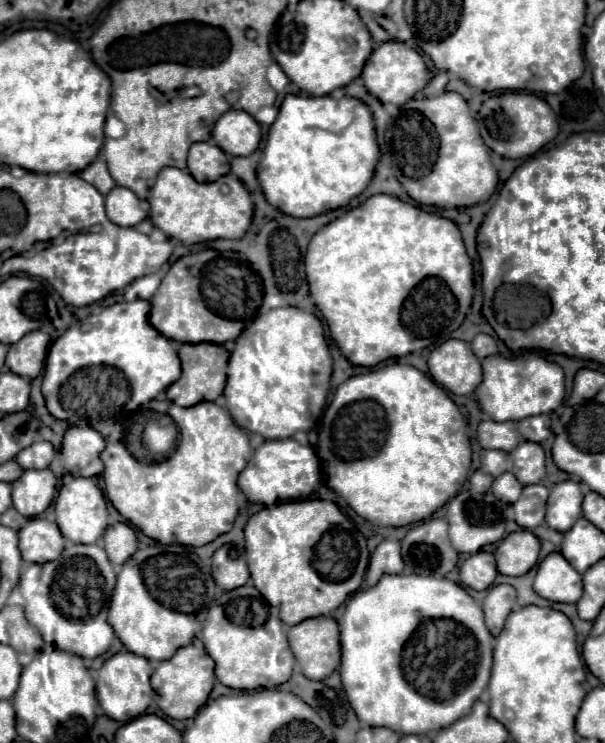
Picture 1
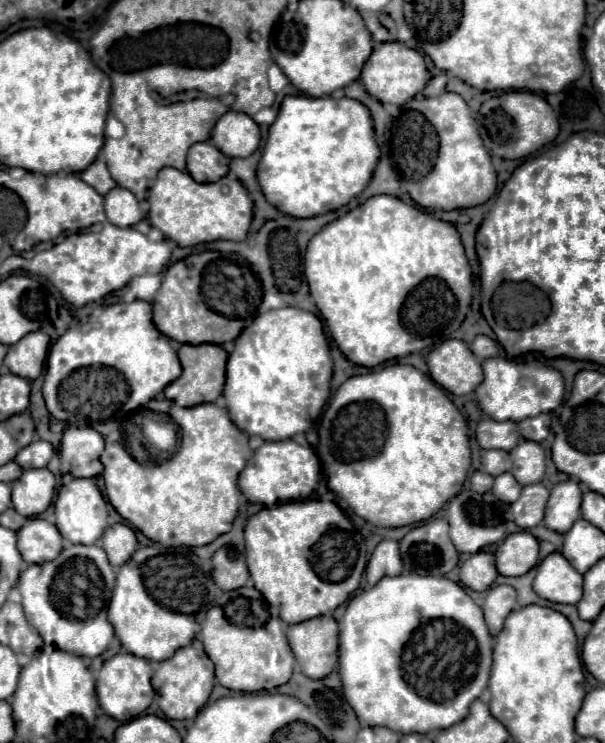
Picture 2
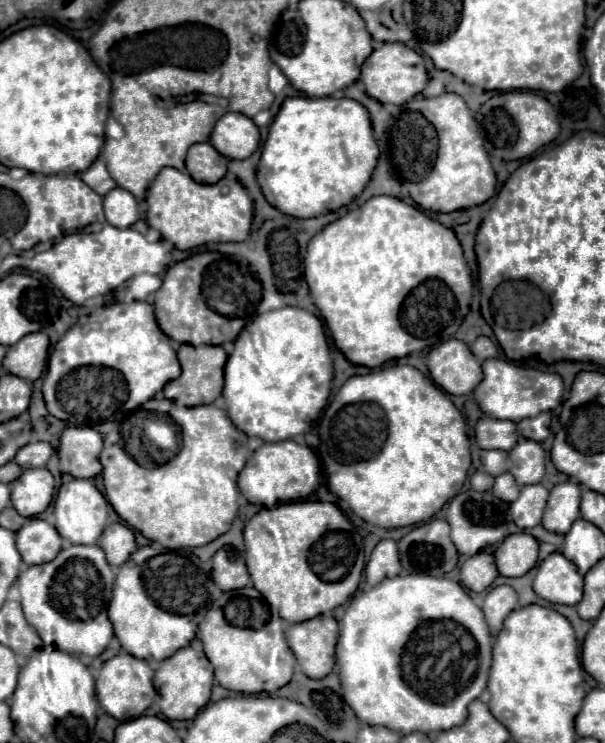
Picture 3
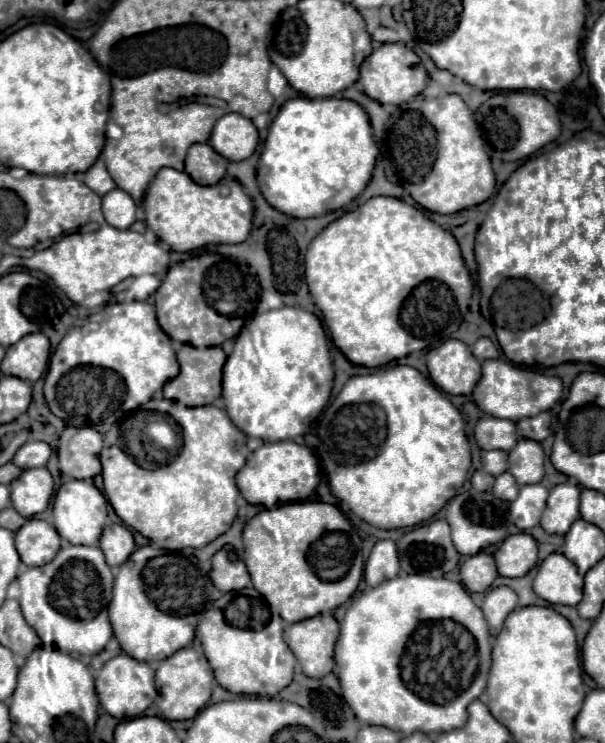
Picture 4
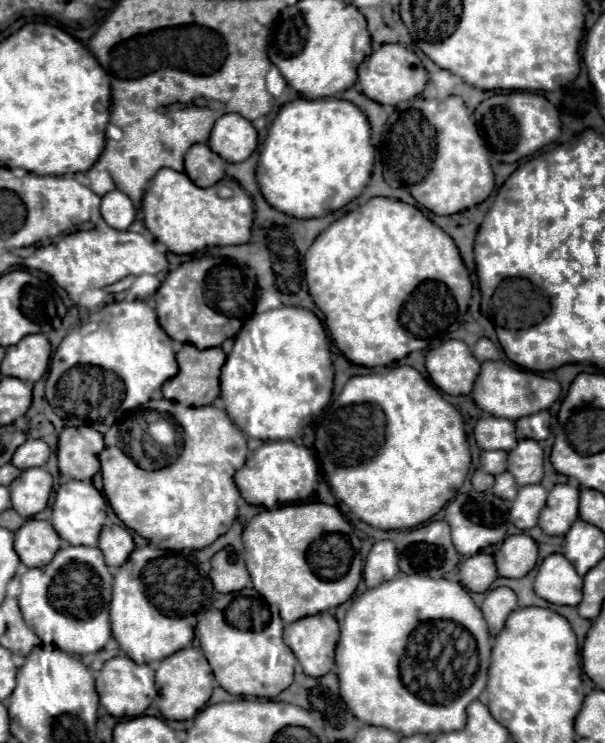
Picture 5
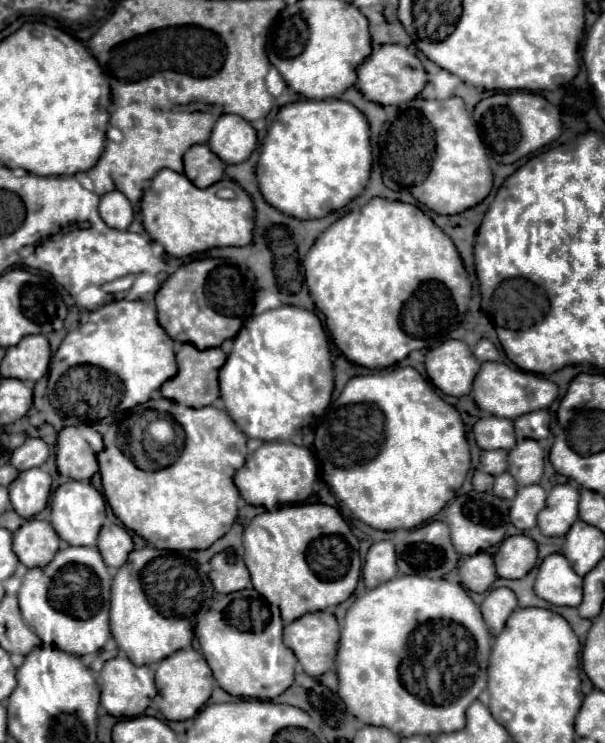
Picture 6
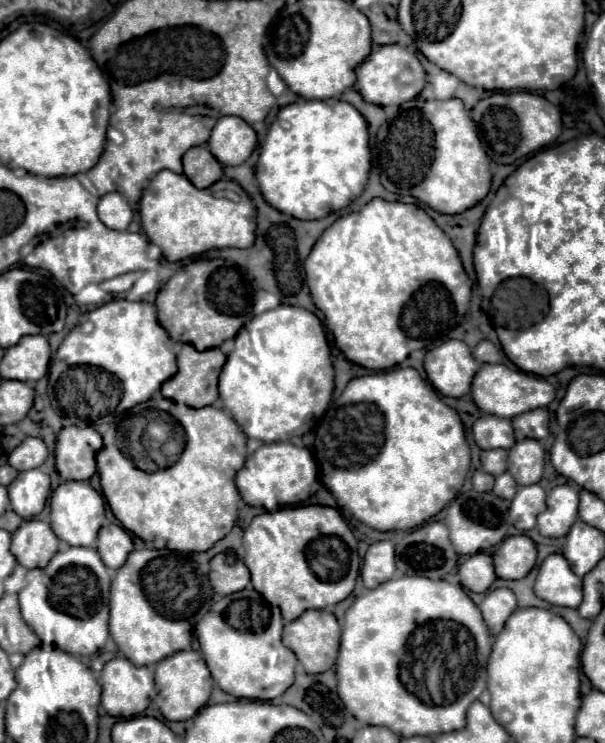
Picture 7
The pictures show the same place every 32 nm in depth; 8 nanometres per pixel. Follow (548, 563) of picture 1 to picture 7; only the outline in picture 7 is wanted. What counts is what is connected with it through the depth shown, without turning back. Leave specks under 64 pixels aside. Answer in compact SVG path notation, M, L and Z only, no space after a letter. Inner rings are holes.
M550 554L538 570L534 584L538 598L554 604L578 608L582 600L582 578L578 578L562 554Z

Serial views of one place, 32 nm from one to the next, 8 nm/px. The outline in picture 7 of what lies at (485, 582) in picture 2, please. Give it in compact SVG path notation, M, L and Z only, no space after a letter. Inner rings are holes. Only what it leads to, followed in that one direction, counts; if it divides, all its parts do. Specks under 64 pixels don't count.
M484 552L466 558L458 566L458 578L460 578L460 584L466 590L486 592L492 586L492 582L496 580L492 558L488 554L484 554Z

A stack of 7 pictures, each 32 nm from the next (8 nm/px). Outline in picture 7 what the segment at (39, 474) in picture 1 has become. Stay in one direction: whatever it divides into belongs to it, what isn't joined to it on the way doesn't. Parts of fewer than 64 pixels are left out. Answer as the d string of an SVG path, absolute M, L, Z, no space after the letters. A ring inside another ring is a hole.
M40 468L20 472L18 478L8 486L12 510L26 520L44 510L48 492L50 492L50 476Z

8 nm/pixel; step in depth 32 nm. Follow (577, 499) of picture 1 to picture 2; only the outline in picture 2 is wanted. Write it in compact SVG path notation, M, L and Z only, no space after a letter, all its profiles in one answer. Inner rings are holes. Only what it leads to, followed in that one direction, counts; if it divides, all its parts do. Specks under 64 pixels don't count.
M566 480L556 484L548 498L544 524L560 534L568 532L568 528L572 528L572 524L580 518L580 504L582 504L582 490L578 482Z

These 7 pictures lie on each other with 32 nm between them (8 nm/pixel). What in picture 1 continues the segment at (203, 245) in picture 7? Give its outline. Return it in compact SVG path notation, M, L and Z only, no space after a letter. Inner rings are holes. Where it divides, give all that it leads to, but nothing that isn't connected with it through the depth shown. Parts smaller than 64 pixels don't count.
M162 168L150 190L148 202L152 224L182 244L218 238L242 238L252 222L250 194L242 180L238 180L234 174L226 174L214 182L196 182L188 170ZM222 184L228 184L228 194L220 192Z

